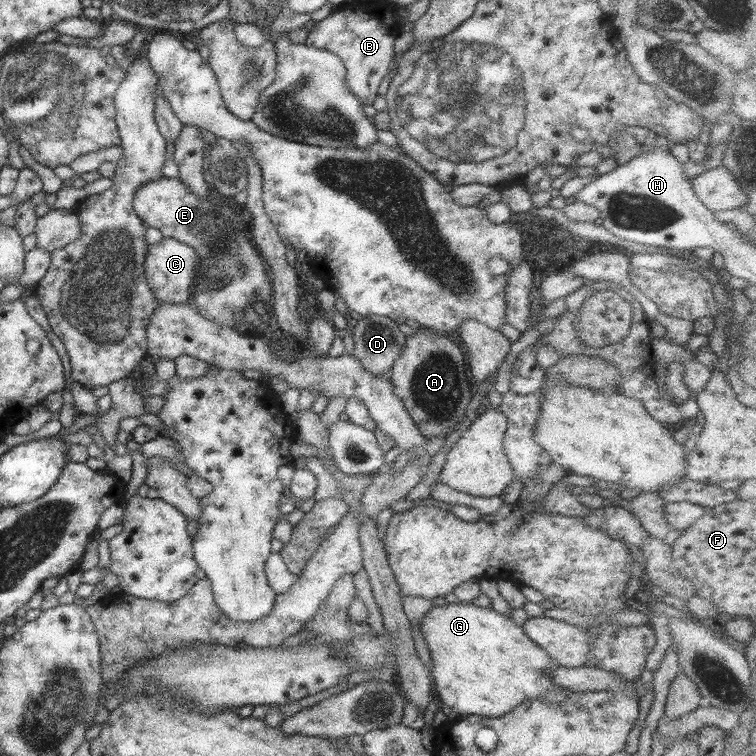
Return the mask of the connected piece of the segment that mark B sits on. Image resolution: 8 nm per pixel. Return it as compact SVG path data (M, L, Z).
M348 9L332 13L321 21L318 21L308 33L305 45L322 51L336 54L347 70L348 90L353 92L364 105L372 105L374 98L378 96L378 86L382 78L389 73L393 60L395 39L392 38L392 26L386 26L380 16L364 18L352 18L348 22Z

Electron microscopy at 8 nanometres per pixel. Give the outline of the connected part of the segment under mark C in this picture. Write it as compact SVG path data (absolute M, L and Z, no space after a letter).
M163 237L162 242L154 246L150 244L144 256L144 271L146 271L148 286L158 301L193 306L190 304L190 298L194 292L194 278L198 276L198 264L200 259L193 247L182 244L178 240Z

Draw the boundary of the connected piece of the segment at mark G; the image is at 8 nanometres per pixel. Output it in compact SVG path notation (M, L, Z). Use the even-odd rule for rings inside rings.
M446 603L432 606L424 614L420 630L426 638L433 661L433 690L438 704L444 705L461 717L480 715L488 718L498 718L514 710L515 706L526 700L544 700L544 702L560 702L571 695L568 689L554 684L550 679L551 671L558 665L522 630L522 625L514 623L511 617L506 617L492 608L482 608L470 603Z

